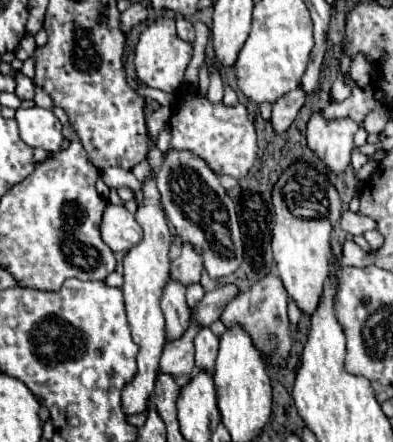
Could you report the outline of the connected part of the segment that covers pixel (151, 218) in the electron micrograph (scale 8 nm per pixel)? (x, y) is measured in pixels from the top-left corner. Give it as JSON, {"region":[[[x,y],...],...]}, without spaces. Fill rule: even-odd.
{"region":[[[140,162],[138,166],[132,168],[132,172],[136,174],[136,178],[140,182],[144,182],[142,190],[144,190],[144,202],[138,208],[138,212],[134,214],[138,224],[144,230],[144,238],[126,254],[124,258],[124,284],[122,284],[122,292],[124,292],[124,302],[126,302],[126,314],[128,314],[128,324],[132,328],[132,338],[140,344],[140,352],[138,352],[138,370],[134,374],[134,378],[124,386],[122,390],[122,410],[126,414],[142,414],[148,410],[150,402],[152,402],[152,394],[154,394],[154,380],[158,374],[158,362],[166,344],[166,336],[164,336],[164,314],[160,310],[160,300],[162,300],[162,292],[164,286],[168,282],[168,270],[170,270],[170,258],[168,258],[168,248],[172,242],[172,234],[168,230],[168,222],[164,216],[164,210],[160,206],[160,194],[156,190],[154,178],[150,176],[150,168],[144,162]]]}

